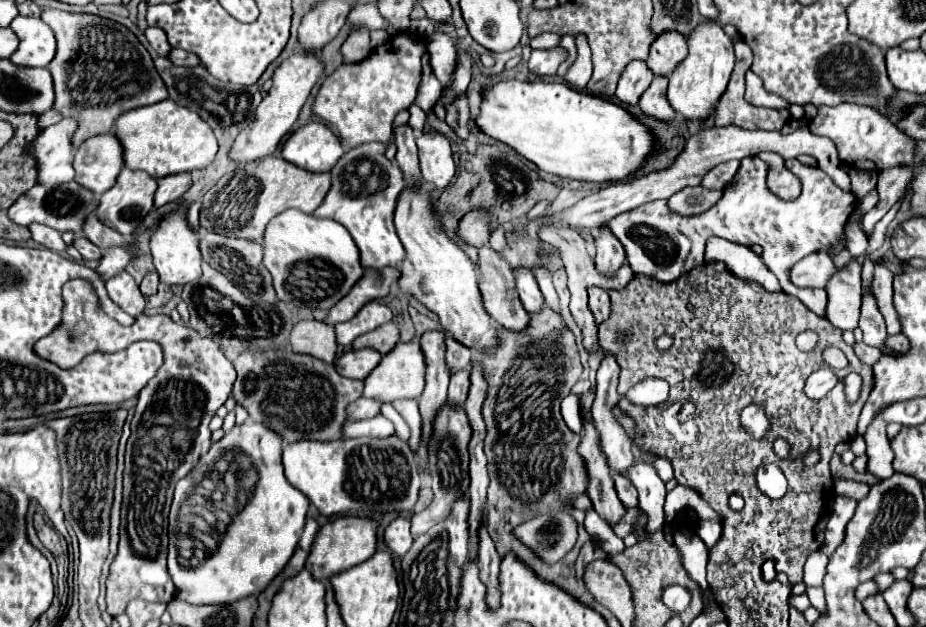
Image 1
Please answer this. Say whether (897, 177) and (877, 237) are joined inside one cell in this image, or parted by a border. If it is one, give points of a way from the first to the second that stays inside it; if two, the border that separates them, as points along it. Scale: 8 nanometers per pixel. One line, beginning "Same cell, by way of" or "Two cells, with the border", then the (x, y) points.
Two cells, with the border (869, 235), (873, 233), (875, 225), (887, 214), (887, 212), (892, 208), (892, 206), (894, 206), (894, 204), (896, 204), (901, 198), (904, 198)

